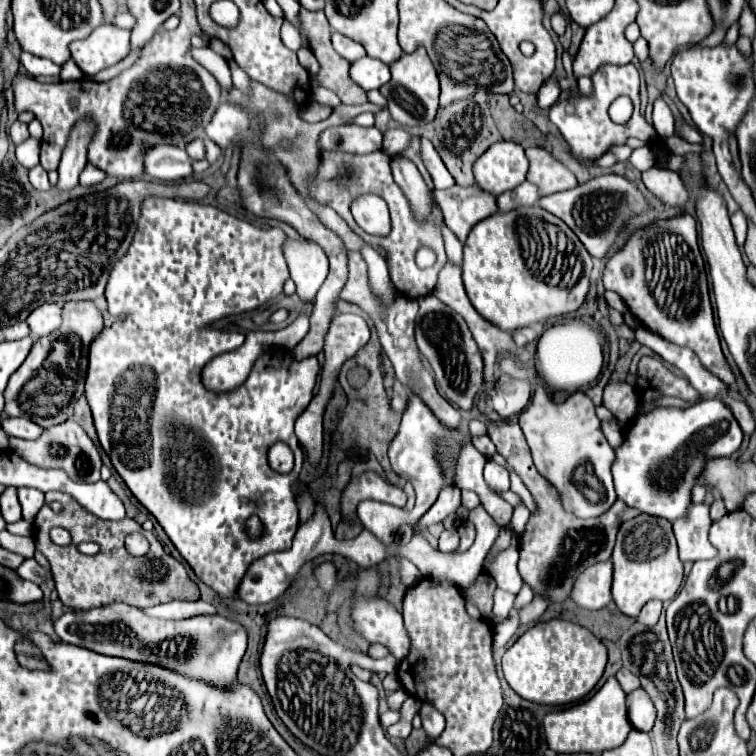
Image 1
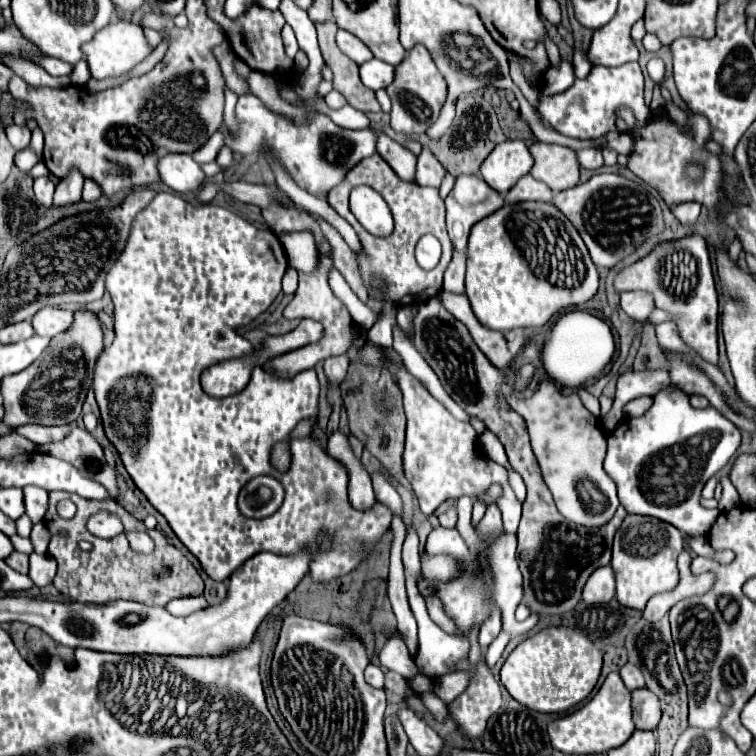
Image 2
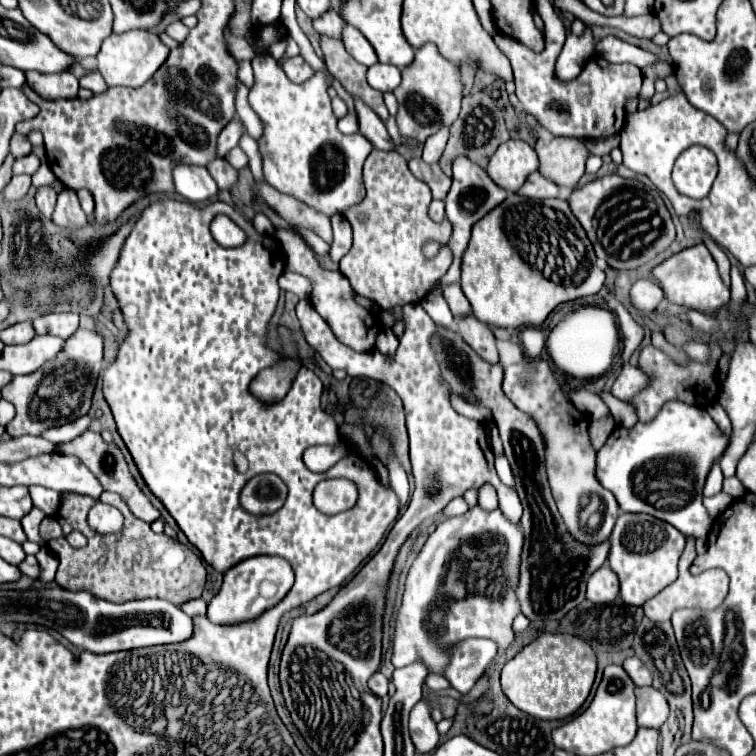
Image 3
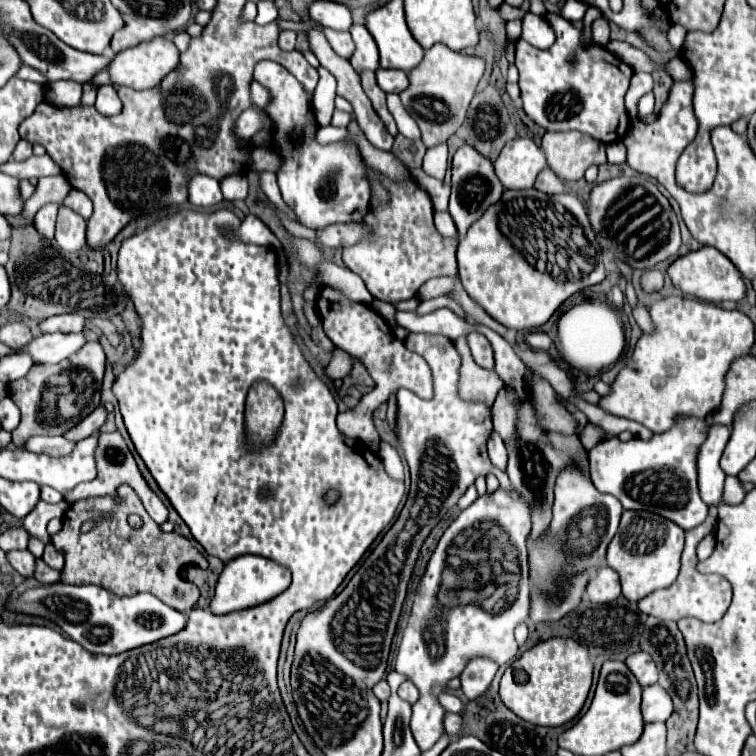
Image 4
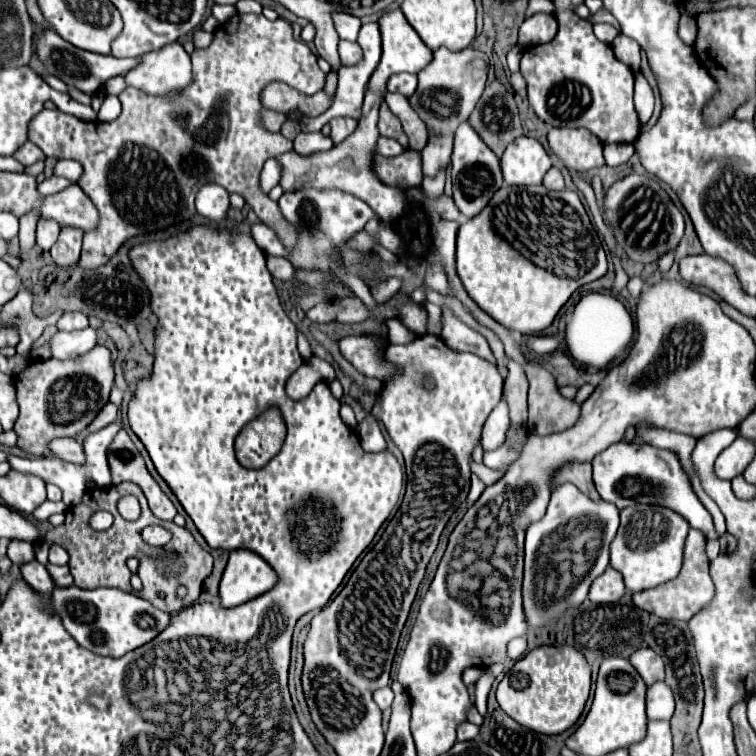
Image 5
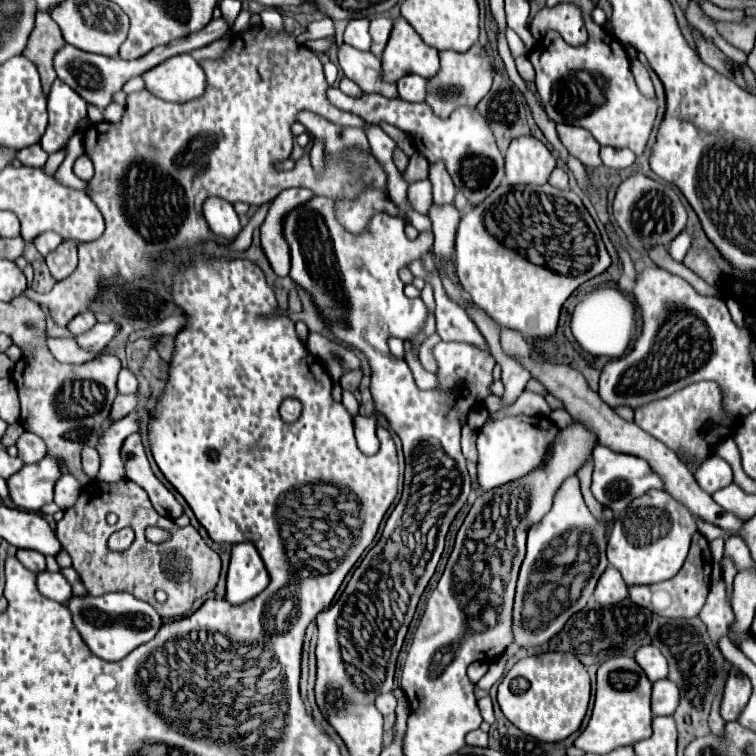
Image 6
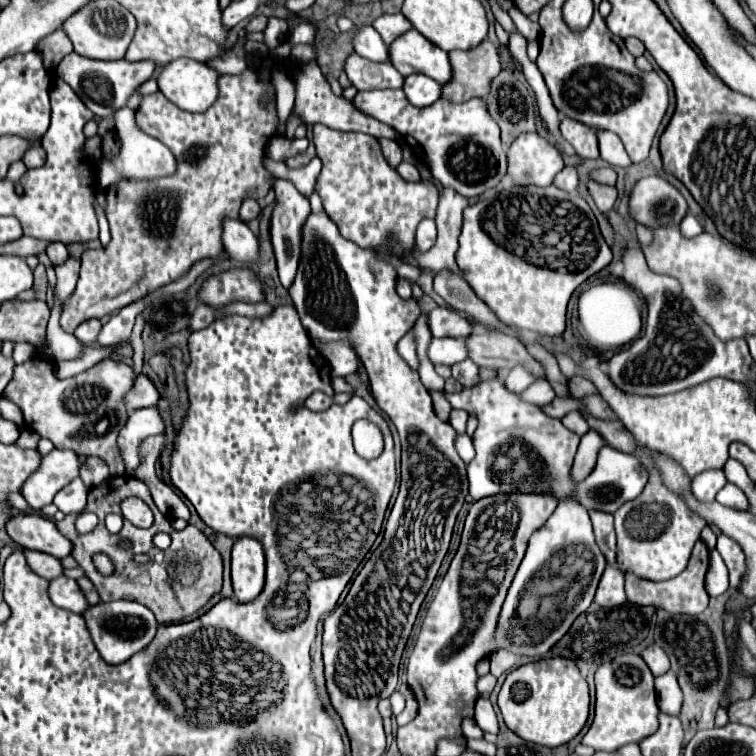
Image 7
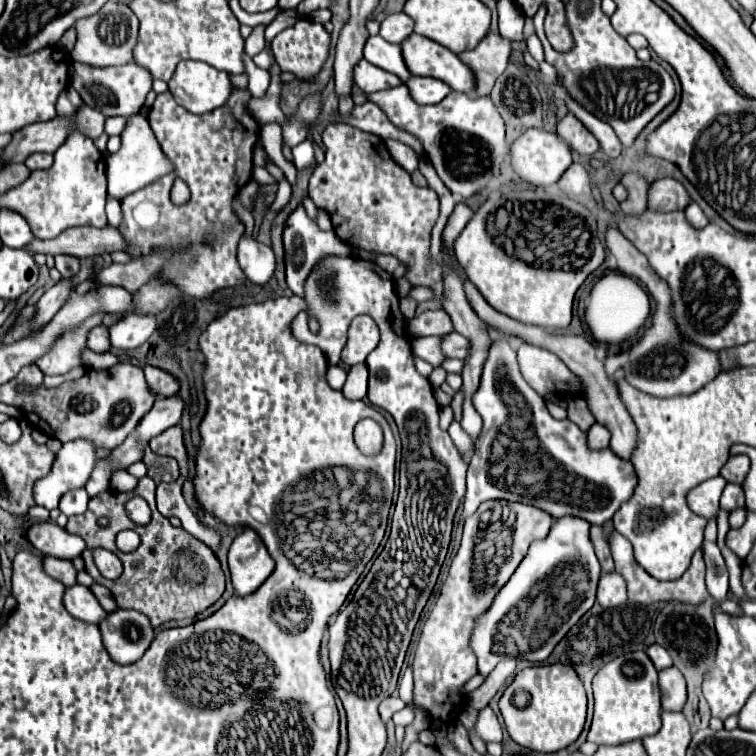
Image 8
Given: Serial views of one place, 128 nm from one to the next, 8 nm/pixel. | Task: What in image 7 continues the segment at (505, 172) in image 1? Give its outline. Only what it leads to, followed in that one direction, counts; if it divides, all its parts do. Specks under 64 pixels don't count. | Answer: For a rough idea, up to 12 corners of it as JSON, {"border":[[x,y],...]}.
{"border":[[536,132],[508,148],[518,186],[550,186],[560,152]]}

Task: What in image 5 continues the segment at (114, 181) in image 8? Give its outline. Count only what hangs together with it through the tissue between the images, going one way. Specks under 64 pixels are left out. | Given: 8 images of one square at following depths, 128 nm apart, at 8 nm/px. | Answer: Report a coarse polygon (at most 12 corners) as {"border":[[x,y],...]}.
{"border":[[106,94],[100,110],[100,122],[112,122],[120,116],[118,96]]}

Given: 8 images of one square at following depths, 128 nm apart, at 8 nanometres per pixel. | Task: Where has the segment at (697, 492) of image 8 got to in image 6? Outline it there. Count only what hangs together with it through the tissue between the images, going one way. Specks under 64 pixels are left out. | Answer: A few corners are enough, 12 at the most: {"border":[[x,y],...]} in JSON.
{"border":[[714,454],[698,468],[696,482],[712,492],[732,484],[732,468]]}

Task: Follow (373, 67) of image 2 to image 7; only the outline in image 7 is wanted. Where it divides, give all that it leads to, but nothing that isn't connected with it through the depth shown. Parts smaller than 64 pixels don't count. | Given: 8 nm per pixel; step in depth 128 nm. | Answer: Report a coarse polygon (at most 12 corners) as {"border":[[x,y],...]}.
{"border":[[424,74],[404,80],[404,94],[414,106],[440,98],[440,84]]}

